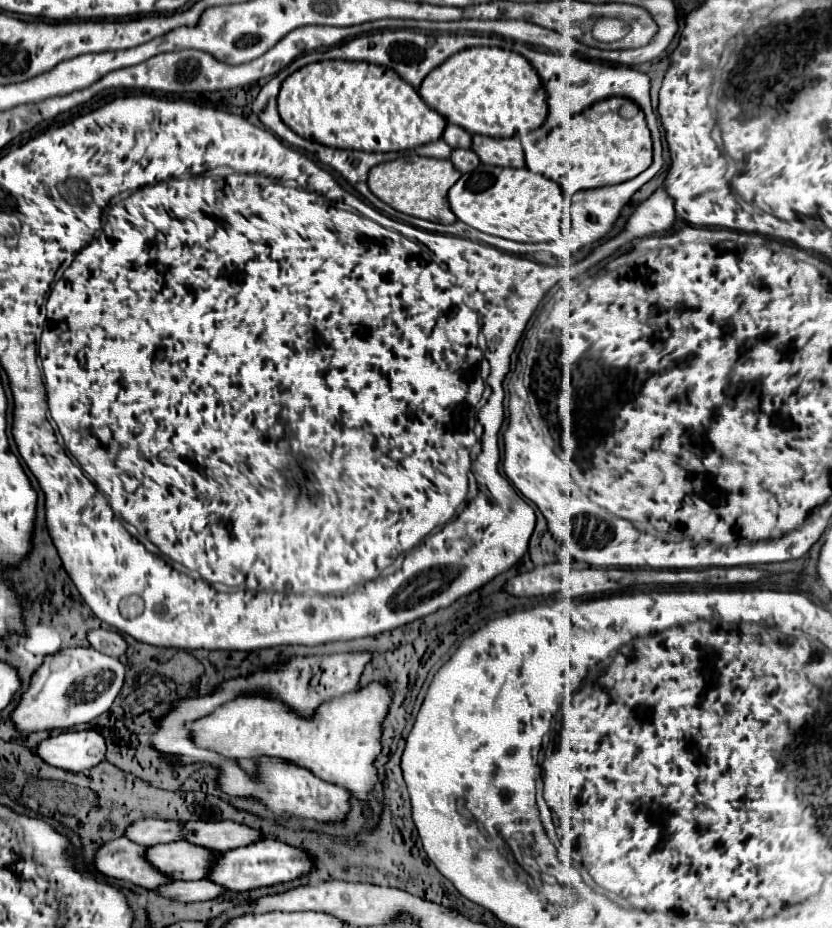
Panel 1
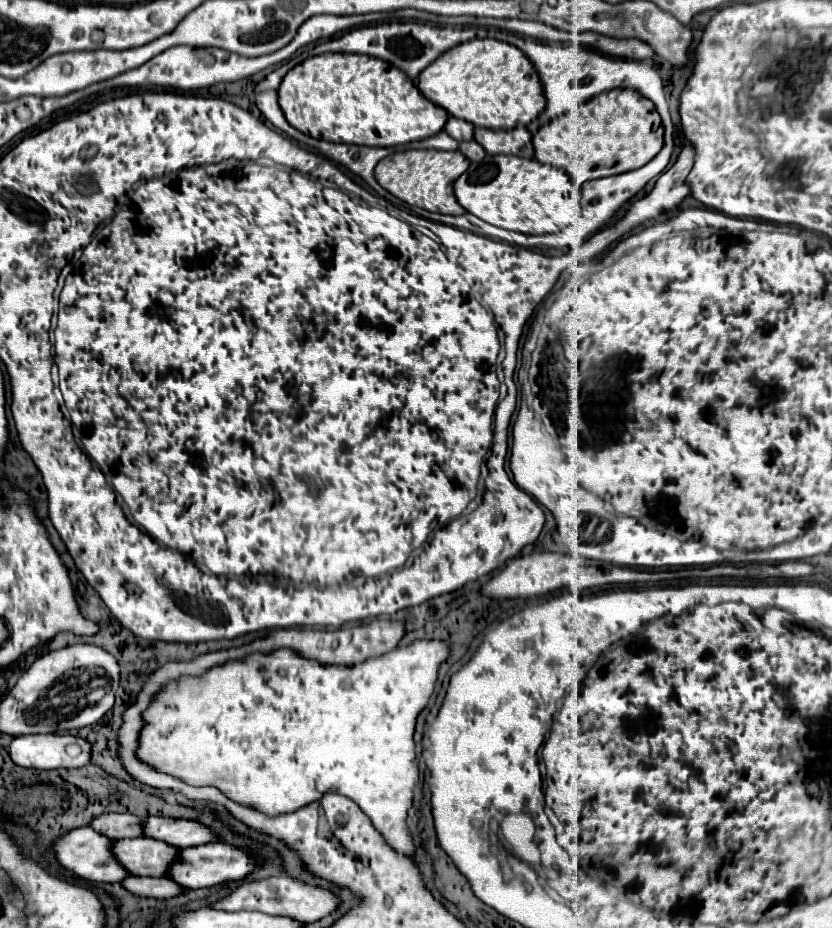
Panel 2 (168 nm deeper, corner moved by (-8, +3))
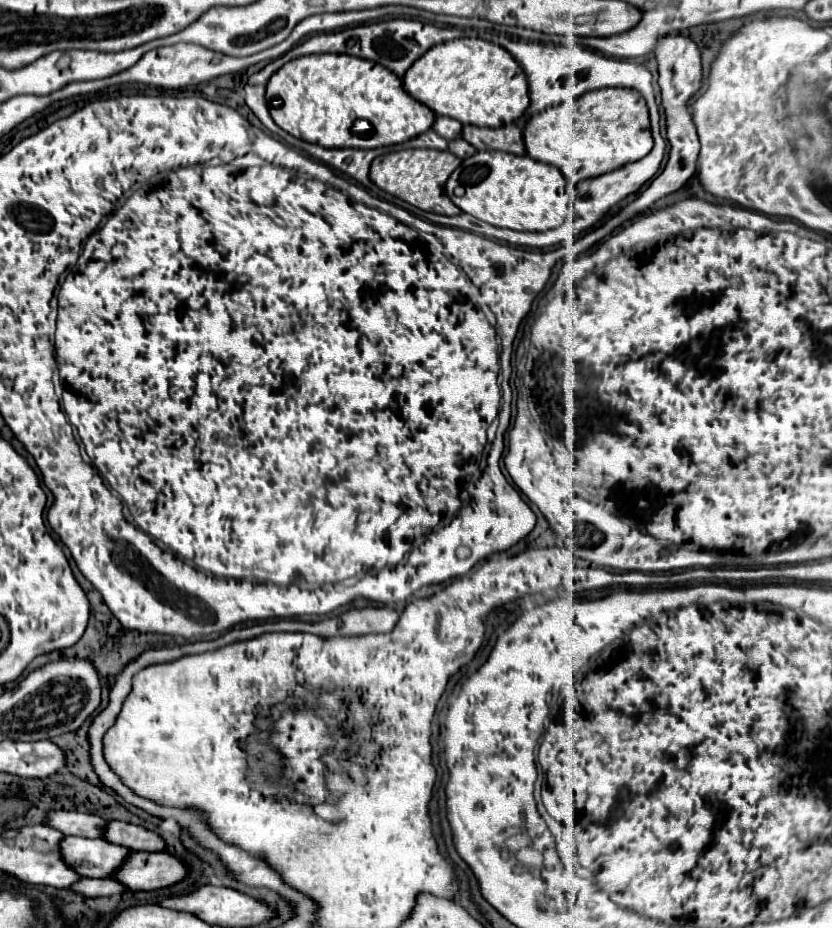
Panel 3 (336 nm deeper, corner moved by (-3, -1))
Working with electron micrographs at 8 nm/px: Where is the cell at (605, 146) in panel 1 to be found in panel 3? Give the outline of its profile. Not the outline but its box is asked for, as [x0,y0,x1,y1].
[524,88,652,184]

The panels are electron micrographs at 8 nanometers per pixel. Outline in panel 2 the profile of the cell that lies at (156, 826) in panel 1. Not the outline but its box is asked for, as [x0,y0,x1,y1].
[93,814,145,840]

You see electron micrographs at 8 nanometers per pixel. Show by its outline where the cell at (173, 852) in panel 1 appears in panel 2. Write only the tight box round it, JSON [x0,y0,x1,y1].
[113,836,181,876]

